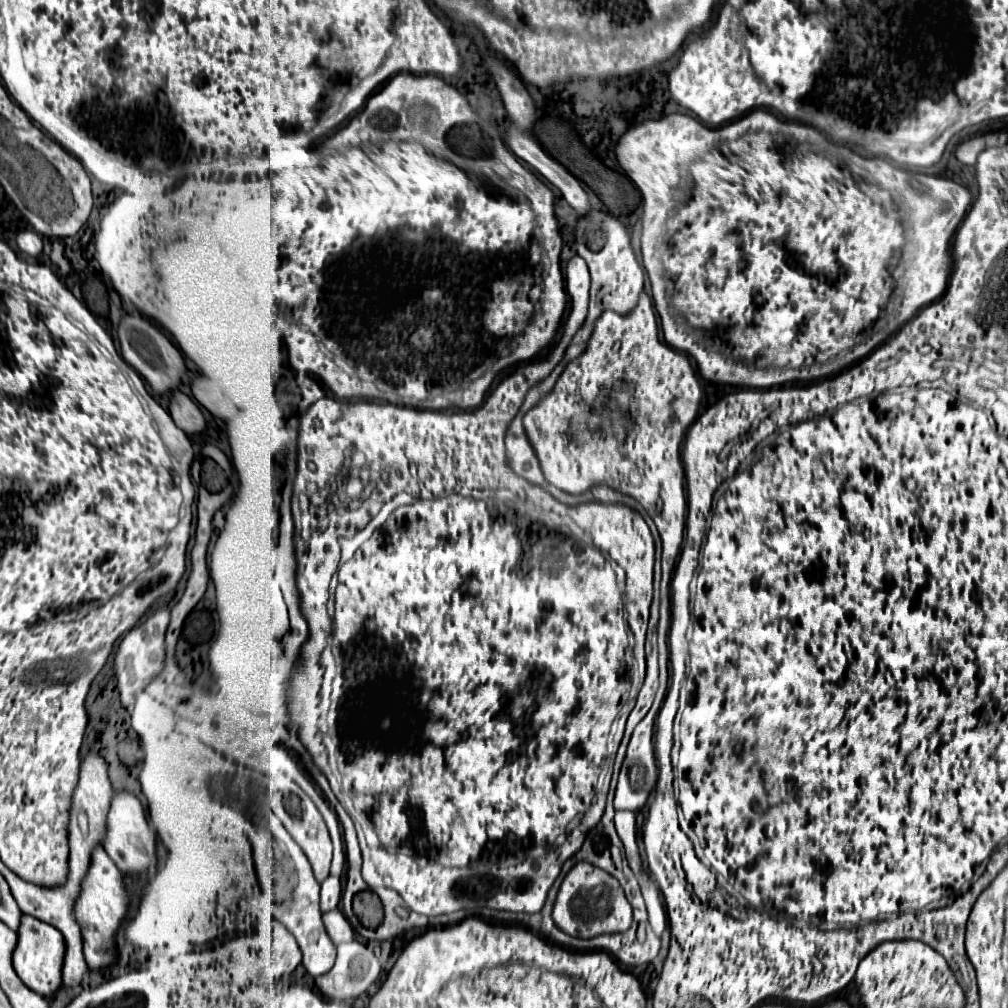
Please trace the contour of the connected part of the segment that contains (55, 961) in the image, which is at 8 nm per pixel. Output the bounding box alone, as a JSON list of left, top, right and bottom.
[13,914,65,996]

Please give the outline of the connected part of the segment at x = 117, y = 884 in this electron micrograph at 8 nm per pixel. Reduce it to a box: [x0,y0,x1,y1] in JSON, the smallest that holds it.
[75,846,127,970]

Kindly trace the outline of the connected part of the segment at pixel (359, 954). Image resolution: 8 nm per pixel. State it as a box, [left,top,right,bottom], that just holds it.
[315,942,381,1000]

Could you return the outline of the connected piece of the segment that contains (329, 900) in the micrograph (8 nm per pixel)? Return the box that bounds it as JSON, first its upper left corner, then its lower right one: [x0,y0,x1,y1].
[321,876,341,912]

